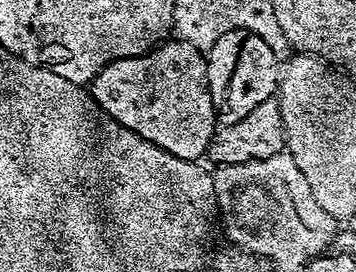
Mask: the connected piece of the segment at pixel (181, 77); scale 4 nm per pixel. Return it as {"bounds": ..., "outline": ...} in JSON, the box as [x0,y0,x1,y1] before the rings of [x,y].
{"bounds":[90,40,218,162],"outline":[[[164,40],[138,58],[112,62],[90,83],[94,101],[130,132],[183,162],[203,159],[218,129],[217,103],[208,81],[205,51],[183,40]]]}

